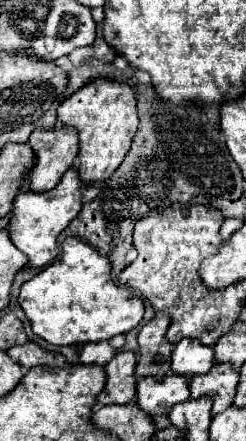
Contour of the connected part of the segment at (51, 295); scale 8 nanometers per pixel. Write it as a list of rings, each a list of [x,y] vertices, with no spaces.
[[[66,238],[62,242],[62,256],[48,268],[44,268],[38,276],[34,276],[30,282],[26,282],[20,290],[18,302],[32,324],[32,332],[54,346],[72,346],[72,344],[82,346],[90,342],[110,340],[118,334],[126,334],[132,328],[136,328],[144,316],[144,302],[132,290],[116,286],[110,272],[112,264],[106,256],[100,256],[92,246],[88,246],[78,238]]]

